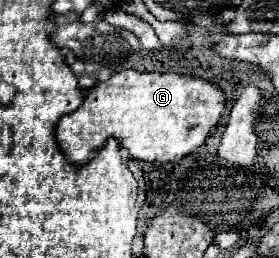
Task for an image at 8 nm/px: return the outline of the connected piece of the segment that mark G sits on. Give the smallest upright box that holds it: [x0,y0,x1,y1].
[56,69,224,165]

